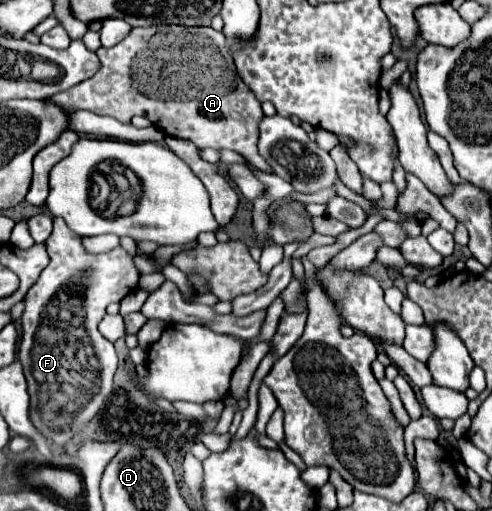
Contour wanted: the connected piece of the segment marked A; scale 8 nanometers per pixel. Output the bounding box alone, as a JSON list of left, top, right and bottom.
[53,26,271,172]

